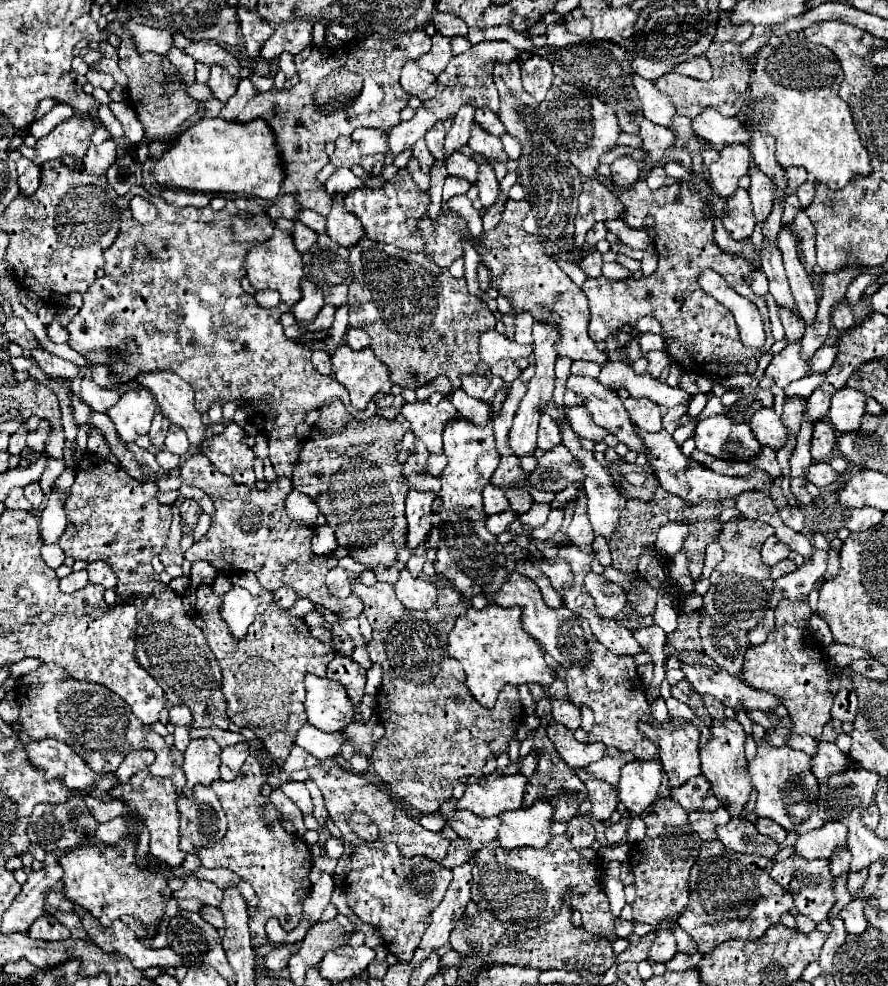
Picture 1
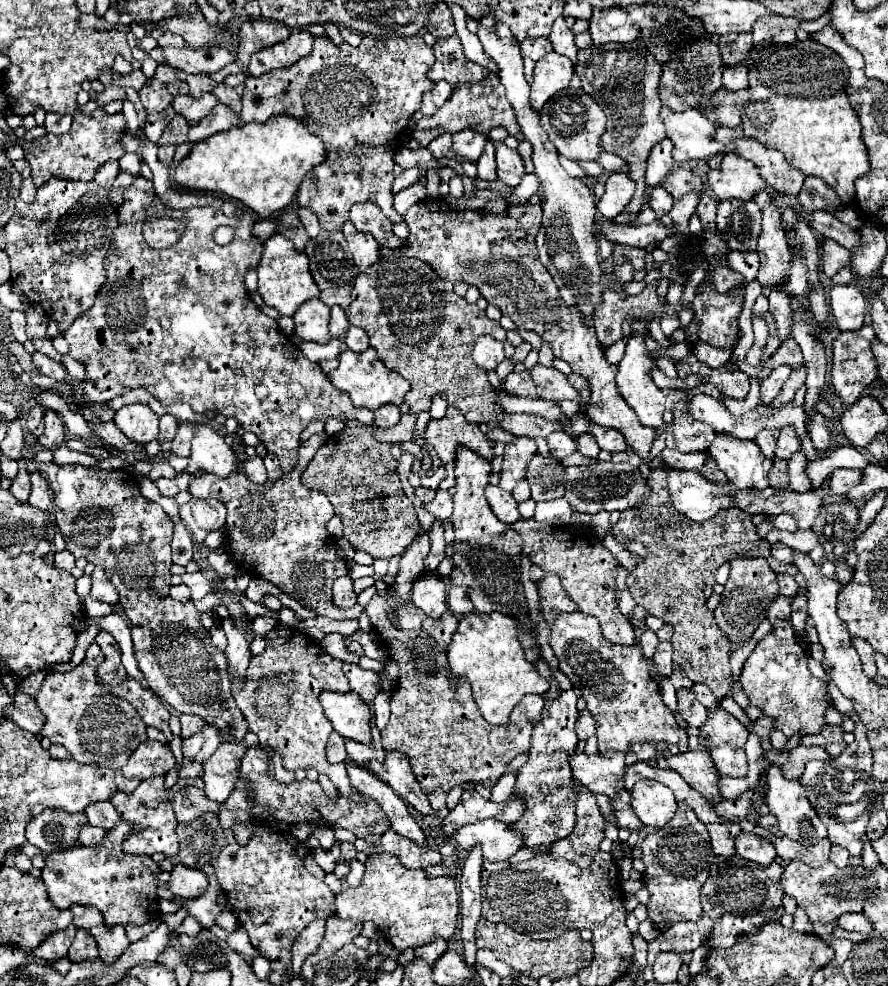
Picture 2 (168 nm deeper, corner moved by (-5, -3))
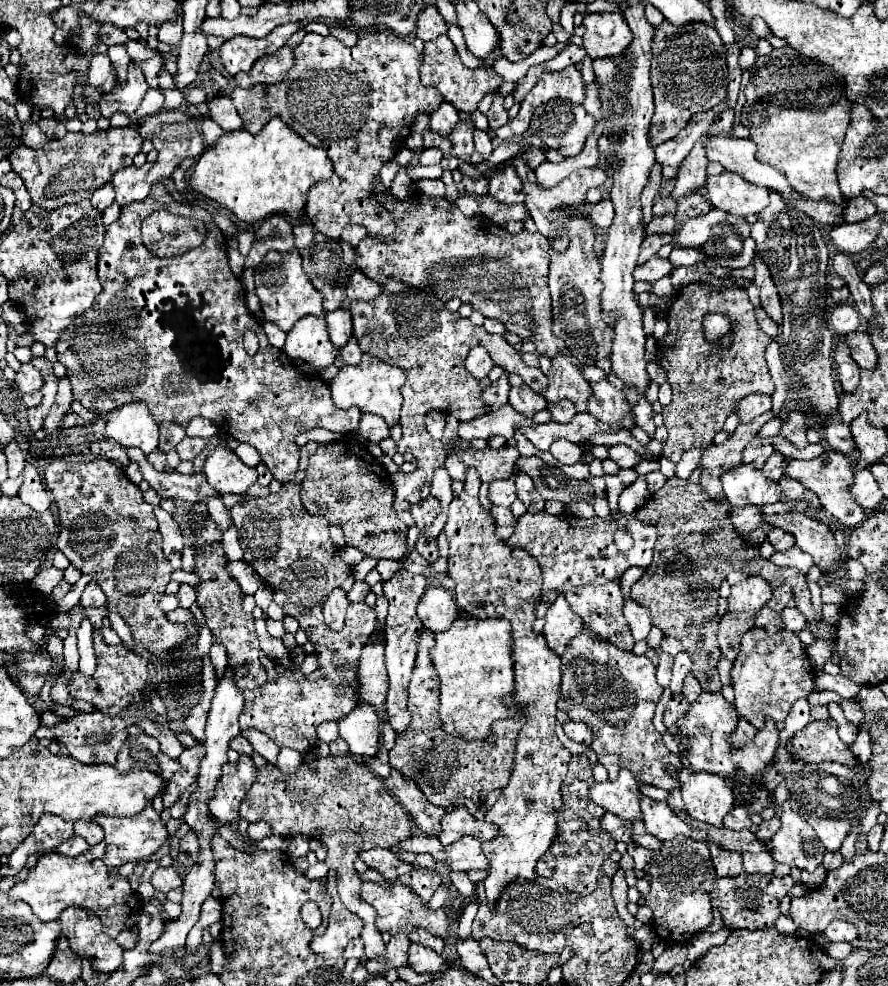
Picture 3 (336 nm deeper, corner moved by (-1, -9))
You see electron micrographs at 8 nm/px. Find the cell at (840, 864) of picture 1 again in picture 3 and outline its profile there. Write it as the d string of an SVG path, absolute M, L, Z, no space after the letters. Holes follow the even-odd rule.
M826 852L822 864L826 870L836 870L836 868L840 868L840 864L844 864L844 858L840 852Z

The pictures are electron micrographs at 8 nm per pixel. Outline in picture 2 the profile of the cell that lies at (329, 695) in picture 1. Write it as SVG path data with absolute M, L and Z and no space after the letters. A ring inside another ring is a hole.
M324 692L320 694L320 704L340 736L364 744L372 740L370 706L356 692L348 694Z

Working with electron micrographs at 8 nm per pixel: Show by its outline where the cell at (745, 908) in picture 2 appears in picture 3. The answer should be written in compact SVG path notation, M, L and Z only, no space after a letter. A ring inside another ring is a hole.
M740 874L740 876L728 876L728 878L716 878L712 892L710 892L710 904L722 914L724 928L728 930L758 930L758 928L770 928L780 916L780 900L790 892L794 886L792 876L774 876L774 874Z

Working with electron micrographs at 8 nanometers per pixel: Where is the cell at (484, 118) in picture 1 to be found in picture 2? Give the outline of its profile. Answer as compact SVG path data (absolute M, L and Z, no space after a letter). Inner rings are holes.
M462 130L452 134L452 148L456 152L456 156L466 158L470 162L478 162L482 150L484 150L484 142L486 142L486 134L476 134L474 130Z

